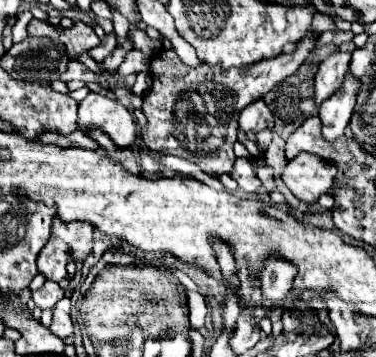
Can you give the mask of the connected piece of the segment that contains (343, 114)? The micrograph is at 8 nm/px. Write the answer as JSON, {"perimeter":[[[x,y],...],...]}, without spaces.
{"perimeter":[[[347,73],[341,89],[333,97],[321,103],[319,107],[319,119],[323,123],[321,133],[327,143],[335,143],[337,139],[343,137],[355,107],[357,89],[359,89],[359,81],[351,73]]]}

